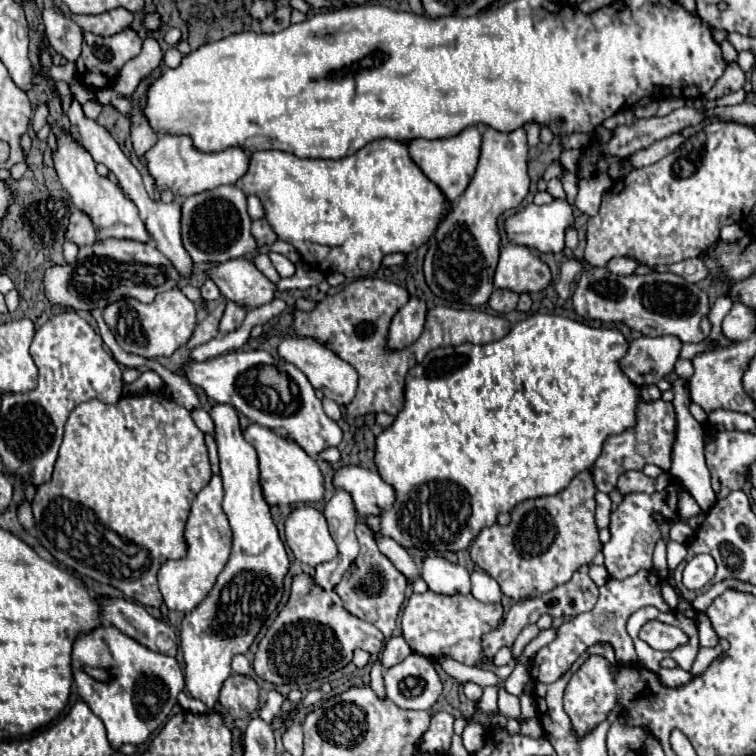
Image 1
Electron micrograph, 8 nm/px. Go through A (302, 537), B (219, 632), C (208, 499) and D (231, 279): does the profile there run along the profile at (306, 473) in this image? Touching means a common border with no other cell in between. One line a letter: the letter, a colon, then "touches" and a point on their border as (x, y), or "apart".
A: touches (302, 503)
B: touches (258, 466)
C: apart
D: apart

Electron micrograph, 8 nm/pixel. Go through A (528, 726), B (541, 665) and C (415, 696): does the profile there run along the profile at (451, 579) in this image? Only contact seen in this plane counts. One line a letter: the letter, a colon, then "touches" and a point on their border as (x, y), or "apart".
A: apart
B: apart
C: apart

